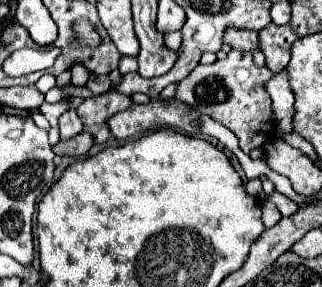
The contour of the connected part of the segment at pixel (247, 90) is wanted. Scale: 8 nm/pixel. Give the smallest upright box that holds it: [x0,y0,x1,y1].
[175,50,275,154]

